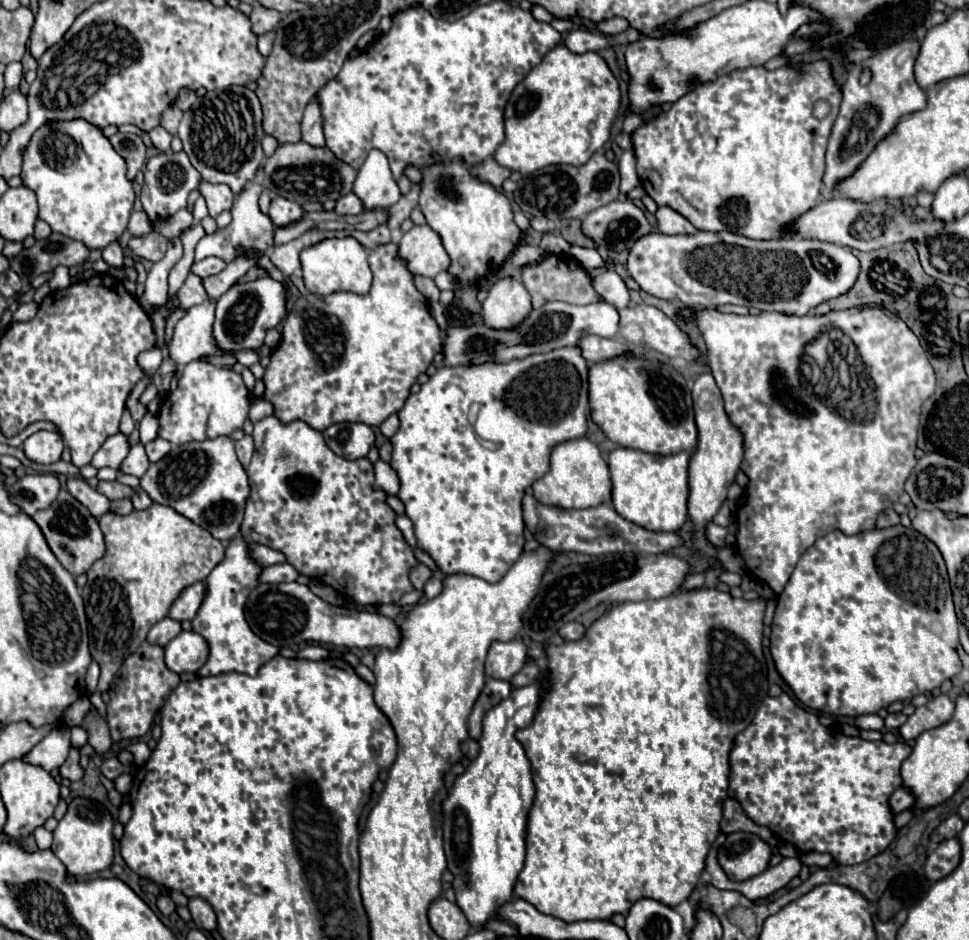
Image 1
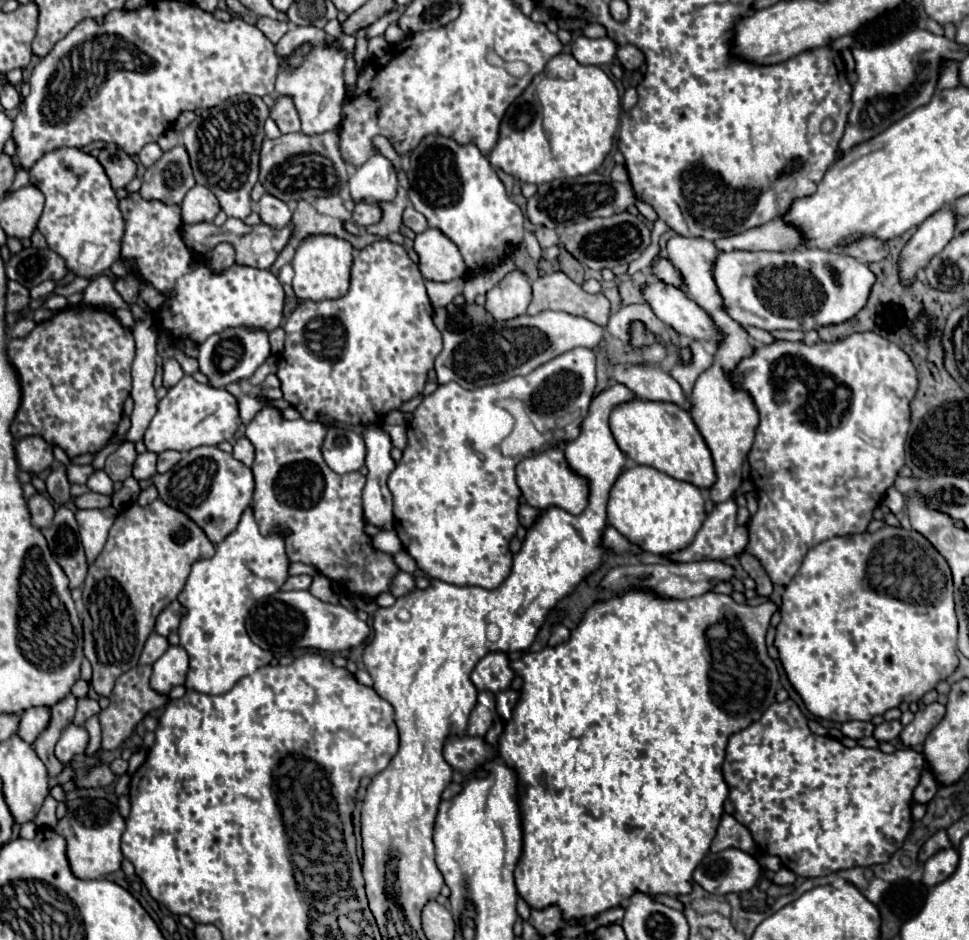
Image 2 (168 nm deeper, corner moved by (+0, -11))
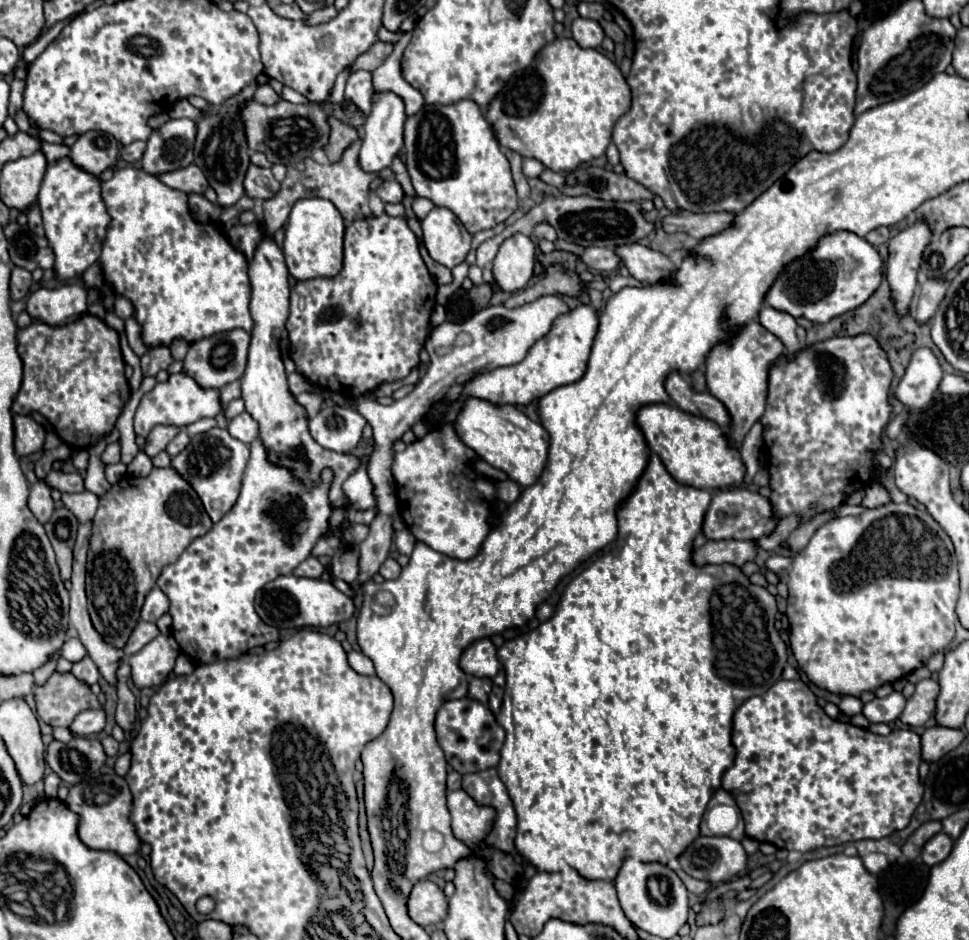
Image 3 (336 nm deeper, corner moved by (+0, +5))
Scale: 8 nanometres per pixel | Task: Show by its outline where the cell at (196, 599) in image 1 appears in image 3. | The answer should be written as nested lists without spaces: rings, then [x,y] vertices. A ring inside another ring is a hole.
[[[160,588],[150,590],[150,596],[146,596],[146,602],[142,606],[142,620],[146,622],[158,622],[160,616],[168,612],[168,596],[160,592]]]

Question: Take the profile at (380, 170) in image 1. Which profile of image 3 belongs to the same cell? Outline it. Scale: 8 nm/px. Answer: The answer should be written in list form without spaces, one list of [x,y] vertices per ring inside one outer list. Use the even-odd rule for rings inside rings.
[[[374,94],[372,102],[372,112],[368,120],[362,126],[362,148],[360,148],[360,166],[364,172],[378,174],[382,168],[388,168],[392,164],[392,158],[398,154],[402,148],[402,138],[404,138],[404,104],[398,96],[394,94]]]

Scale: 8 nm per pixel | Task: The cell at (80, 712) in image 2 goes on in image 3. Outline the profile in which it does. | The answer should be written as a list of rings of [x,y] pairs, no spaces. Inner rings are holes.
[[[84,658],[82,662],[76,662],[74,668],[72,668],[72,674],[74,674],[80,682],[84,682],[84,684],[88,684],[88,686],[96,684],[98,678],[100,678],[100,672],[98,672],[96,664],[92,664],[90,658]]]

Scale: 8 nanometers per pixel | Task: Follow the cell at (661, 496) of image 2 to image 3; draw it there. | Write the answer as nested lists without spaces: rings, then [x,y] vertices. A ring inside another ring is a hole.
[[[650,454],[634,490],[618,504],[616,548],[610,554],[598,558],[590,568],[586,568],[568,584],[560,604],[556,606],[556,614],[548,622],[520,638],[506,640],[504,646],[498,648],[498,656],[506,670],[506,694],[502,700],[502,710],[496,716],[498,724],[506,730],[506,740],[500,750],[498,774],[508,788],[518,818],[516,850],[538,872],[558,872],[562,866],[572,866],[576,872],[580,872],[580,876],[584,876],[584,880],[612,882],[620,870],[620,864],[628,856],[662,864],[680,856],[680,852],[684,852],[684,848],[688,848],[688,844],[698,838],[706,806],[714,790],[722,786],[724,772],[734,762],[730,732],[736,708],[748,698],[764,694],[776,680],[780,680],[782,668],[786,664],[786,644],[774,628],[778,610],[776,598],[762,586],[748,582],[746,588],[748,578],[738,570],[738,566],[722,564],[698,568],[690,562],[692,540],[702,530],[702,520],[708,504],[708,490],[676,482],[664,468],[658,454]]]

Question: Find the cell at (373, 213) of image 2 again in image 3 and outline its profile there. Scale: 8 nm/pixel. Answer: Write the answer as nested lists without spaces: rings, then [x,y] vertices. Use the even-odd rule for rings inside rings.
[[[386,180],[386,182],[382,182],[382,184],[374,190],[374,194],[376,194],[382,202],[400,202],[400,200],[404,198],[404,192],[402,192],[402,188],[400,188],[400,184],[398,184],[396,180]]]

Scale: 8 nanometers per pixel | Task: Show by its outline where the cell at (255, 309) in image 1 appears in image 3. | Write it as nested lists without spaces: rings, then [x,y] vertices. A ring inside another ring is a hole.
[[[234,328],[232,332],[218,332],[216,336],[208,336],[208,340],[198,340],[196,344],[190,346],[184,358],[184,372],[188,372],[200,386],[220,390],[224,384],[242,378],[248,360],[250,338],[252,338],[250,332]]]

